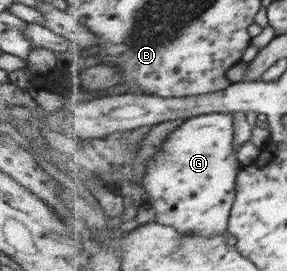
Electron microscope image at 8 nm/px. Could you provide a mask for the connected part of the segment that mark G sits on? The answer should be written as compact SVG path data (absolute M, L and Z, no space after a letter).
M234 113L203 114L187 119L179 128L170 132L163 147L149 159L147 175L143 186L148 193L148 201L158 210L156 222L174 226L186 233L203 233L207 236L229 231L229 225L238 199L238 178L243 162L236 148L237 126Z

